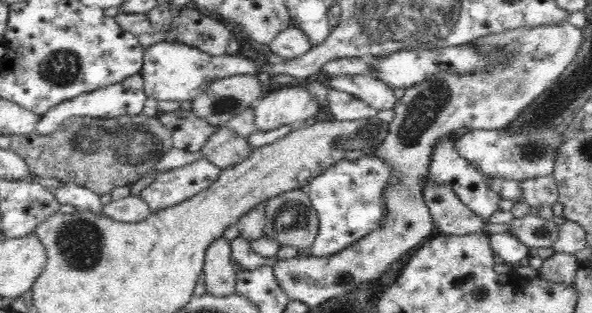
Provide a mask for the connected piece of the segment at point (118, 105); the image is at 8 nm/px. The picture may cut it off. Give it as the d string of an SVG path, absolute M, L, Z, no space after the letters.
M141 74L130 76L128 80L121 83L110 85L109 87L99 88L86 94L81 94L76 98L61 102L54 108L51 108L46 114L41 115L41 119L35 126L35 132L39 135L49 135L62 126L70 117L84 116L95 119L118 118L121 116L136 116L144 110L147 94Z

